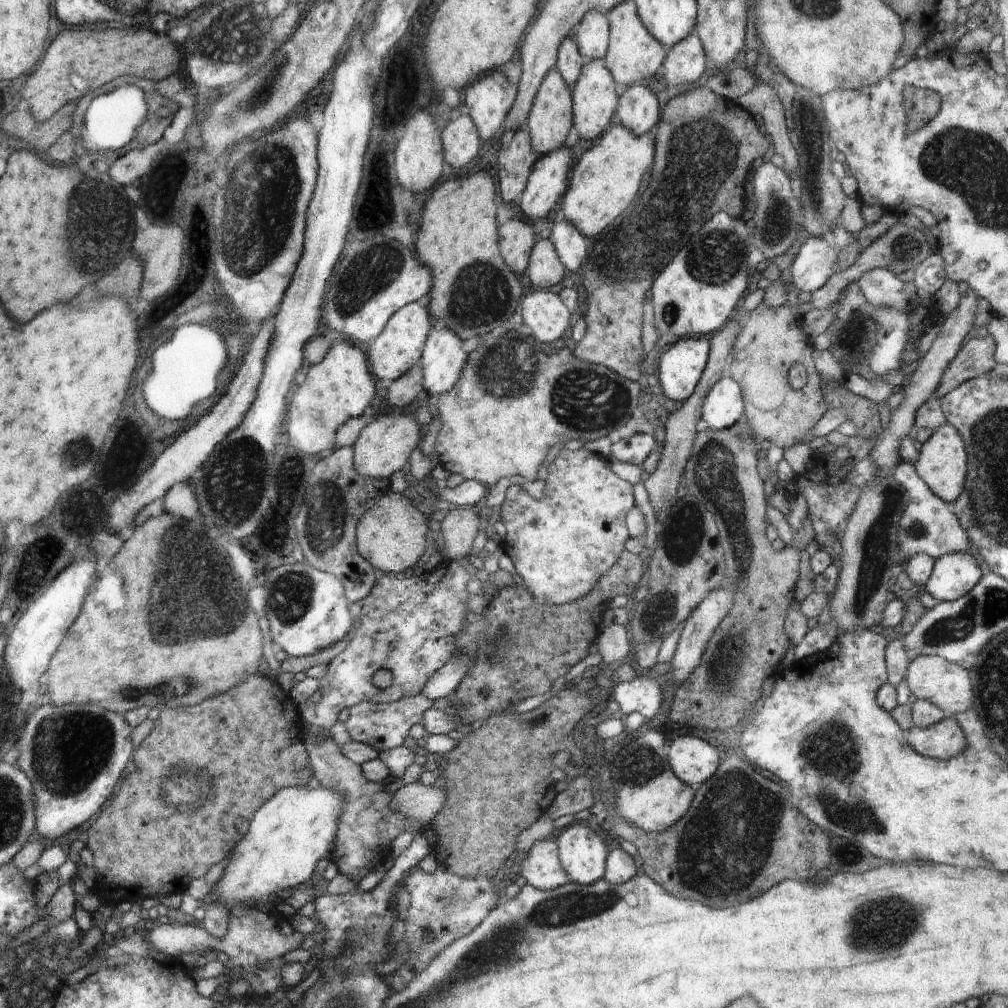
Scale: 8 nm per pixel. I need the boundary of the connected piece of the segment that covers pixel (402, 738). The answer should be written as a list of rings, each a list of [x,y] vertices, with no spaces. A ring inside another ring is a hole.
[[[423,693],[416,696],[402,697],[391,703],[373,703],[362,701],[349,709],[350,717],[345,722],[350,738],[359,743],[366,743],[378,752],[399,747],[409,740],[409,730],[422,720],[422,714],[432,706],[432,700]]]

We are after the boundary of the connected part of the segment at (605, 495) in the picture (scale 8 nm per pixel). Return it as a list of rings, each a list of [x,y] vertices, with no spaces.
[[[559,447],[550,457],[547,471],[544,494],[539,500],[530,496],[519,484],[511,484],[507,489],[499,508],[500,520],[506,526],[506,538],[500,547],[510,556],[526,589],[540,602],[566,605],[586,597],[616,561],[628,557],[628,538],[633,536],[627,529],[626,515],[631,508],[637,507],[636,486],[620,478],[604,454],[583,448],[570,451]]]

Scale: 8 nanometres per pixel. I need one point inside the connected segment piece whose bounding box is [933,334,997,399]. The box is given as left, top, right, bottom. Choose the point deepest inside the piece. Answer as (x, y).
(976, 358)

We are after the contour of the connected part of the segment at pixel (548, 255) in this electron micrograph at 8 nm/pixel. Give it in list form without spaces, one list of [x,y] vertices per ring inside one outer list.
[[[540,239],[531,250],[528,274],[537,290],[550,288],[564,278],[566,266],[559,258],[559,253],[550,239]]]

